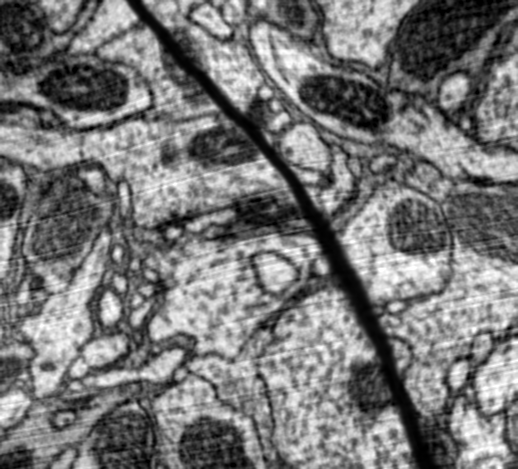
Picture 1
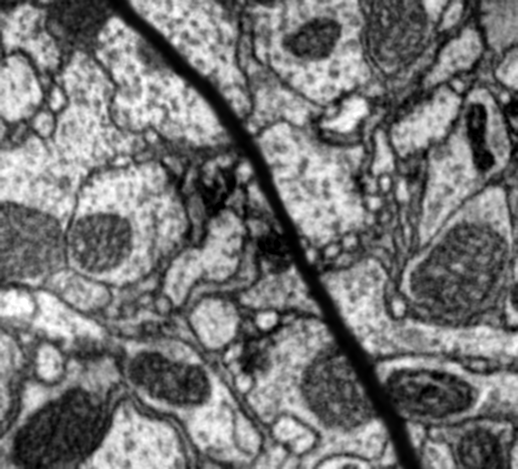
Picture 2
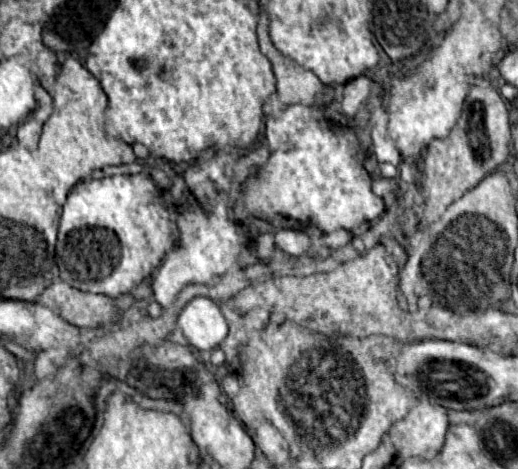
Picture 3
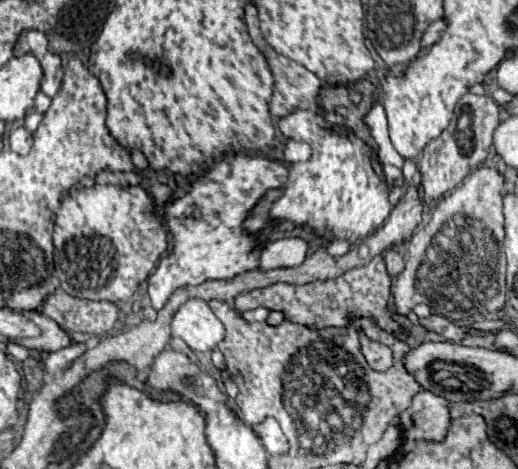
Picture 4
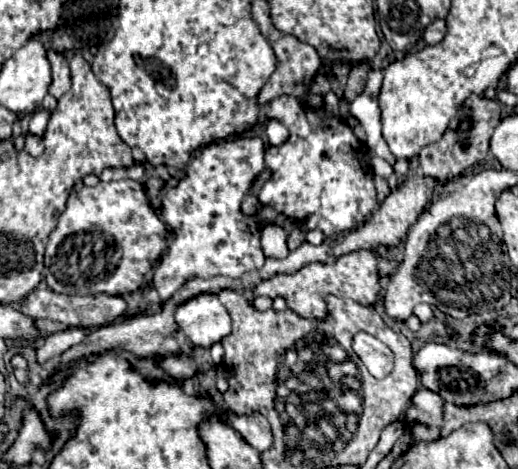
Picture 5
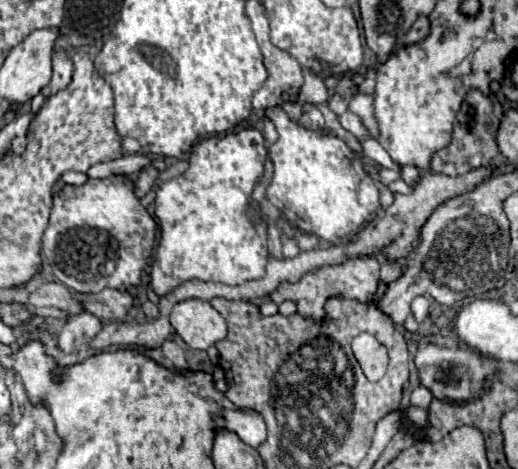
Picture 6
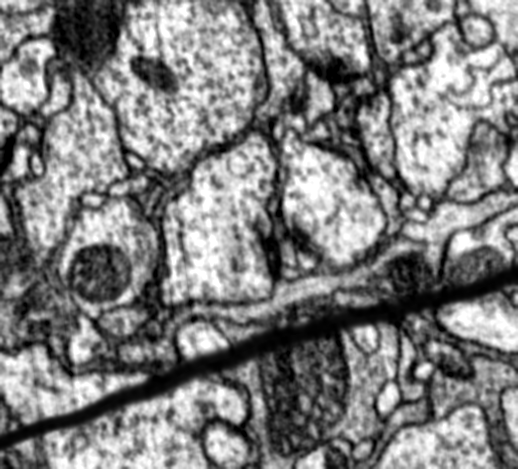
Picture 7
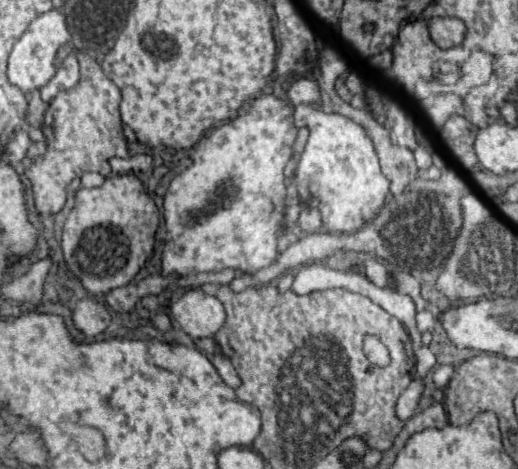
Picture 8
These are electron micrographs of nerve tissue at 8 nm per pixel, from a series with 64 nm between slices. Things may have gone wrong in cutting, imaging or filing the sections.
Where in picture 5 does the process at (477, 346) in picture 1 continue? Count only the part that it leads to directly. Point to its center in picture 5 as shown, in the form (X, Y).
(34, 145)

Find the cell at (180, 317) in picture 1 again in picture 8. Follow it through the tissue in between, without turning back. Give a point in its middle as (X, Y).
(339, 168)

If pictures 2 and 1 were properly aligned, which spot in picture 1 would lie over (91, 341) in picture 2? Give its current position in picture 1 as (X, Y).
(412, 127)

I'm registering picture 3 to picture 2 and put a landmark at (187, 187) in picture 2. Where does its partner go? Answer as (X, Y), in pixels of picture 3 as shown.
(177, 198)

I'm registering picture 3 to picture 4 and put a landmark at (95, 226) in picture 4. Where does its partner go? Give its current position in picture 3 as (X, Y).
(99, 218)

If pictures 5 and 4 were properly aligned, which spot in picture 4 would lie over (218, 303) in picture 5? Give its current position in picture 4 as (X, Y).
(207, 309)

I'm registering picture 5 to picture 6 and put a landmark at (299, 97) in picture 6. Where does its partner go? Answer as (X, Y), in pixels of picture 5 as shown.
(308, 81)

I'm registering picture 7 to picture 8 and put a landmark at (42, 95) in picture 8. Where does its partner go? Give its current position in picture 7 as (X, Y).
(37, 115)

